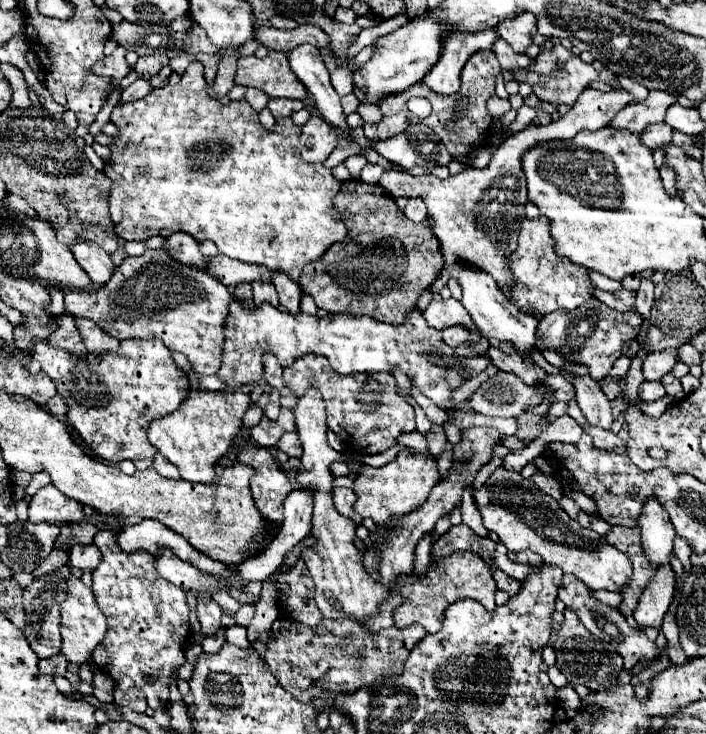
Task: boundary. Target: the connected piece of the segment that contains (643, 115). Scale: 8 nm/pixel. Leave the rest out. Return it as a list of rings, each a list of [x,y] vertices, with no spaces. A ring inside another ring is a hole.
[[[649,90],[649,96],[645,100],[633,102],[627,108],[623,108],[623,112],[619,112],[619,116],[615,116],[611,126],[623,128],[629,132],[643,132],[643,126],[663,122],[667,108],[675,102],[677,102],[675,92]]]

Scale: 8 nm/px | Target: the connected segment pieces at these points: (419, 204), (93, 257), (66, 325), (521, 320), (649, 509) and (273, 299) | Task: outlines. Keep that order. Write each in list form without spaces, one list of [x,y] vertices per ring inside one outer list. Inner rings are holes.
[[[413,198],[404,209],[404,214],[411,221],[421,223],[427,217],[427,208],[421,198]]]
[[[81,240],[81,242],[71,244],[69,250],[73,252],[73,256],[79,262],[79,266],[87,272],[87,276],[97,286],[105,284],[111,278],[111,272],[115,272],[111,256],[103,248],[99,248],[95,242]]]
[[[61,314],[57,320],[59,320],[59,328],[49,336],[47,344],[59,346],[59,348],[67,348],[69,352],[73,352],[77,356],[85,356],[87,348],[83,348],[83,340],[79,336],[79,330],[75,326],[73,316]]]
[[[453,266],[451,276],[459,280],[461,288],[463,288],[463,298],[461,302],[465,304],[469,316],[473,318],[477,330],[481,332],[481,336],[485,338],[497,338],[501,342],[509,342],[517,354],[529,356],[537,350],[537,342],[535,342],[535,330],[539,320],[535,320],[529,314],[523,314],[517,310],[517,306],[509,304],[507,296],[503,296],[503,292],[497,288],[495,280],[491,280],[491,276],[487,276],[485,272],[479,272],[471,266]]]
[[[649,496],[637,522],[641,528],[641,544],[645,556],[657,564],[669,562],[675,528],[671,528],[671,520],[655,496]]]
[[[255,280],[255,282],[251,282],[251,286],[253,286],[253,300],[255,300],[255,304],[269,302],[269,304],[273,304],[275,308],[279,306],[277,292],[275,292],[273,284],[269,284],[269,282],[263,282],[263,280]]]

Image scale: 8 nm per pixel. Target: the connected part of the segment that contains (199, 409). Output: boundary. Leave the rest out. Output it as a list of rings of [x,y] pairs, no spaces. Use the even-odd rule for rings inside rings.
[[[247,386],[235,392],[191,390],[175,412],[149,424],[149,442],[157,448],[157,452],[161,452],[171,464],[179,468],[183,480],[213,484],[215,460],[223,458],[235,446],[249,402],[251,398]]]

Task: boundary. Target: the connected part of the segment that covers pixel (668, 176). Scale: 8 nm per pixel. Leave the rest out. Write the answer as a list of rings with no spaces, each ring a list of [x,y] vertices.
[[[663,164],[663,166],[660,169],[660,176],[667,194],[669,196],[675,196],[677,194],[676,188],[677,176],[674,170],[671,167],[667,166],[666,164]]]

